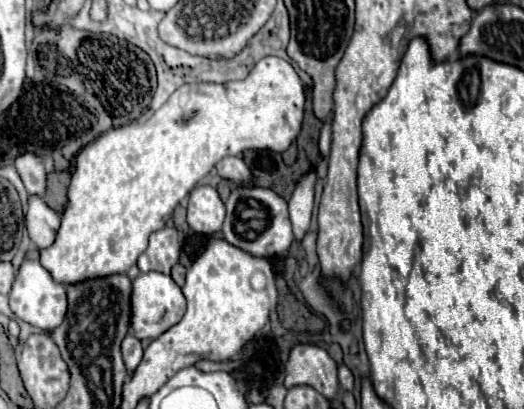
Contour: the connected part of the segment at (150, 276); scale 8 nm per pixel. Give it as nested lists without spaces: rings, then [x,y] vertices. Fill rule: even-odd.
[[[140,273],[132,281],[132,297],[130,297],[130,333],[138,339],[156,339],[160,333],[176,325],[184,315],[186,301],[180,287],[172,281],[172,277],[162,273]]]

